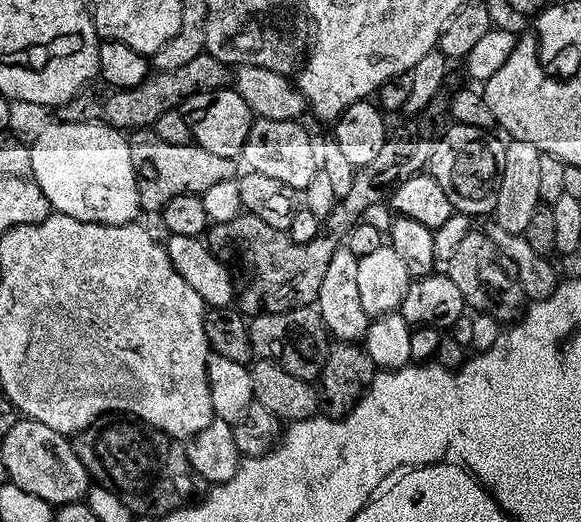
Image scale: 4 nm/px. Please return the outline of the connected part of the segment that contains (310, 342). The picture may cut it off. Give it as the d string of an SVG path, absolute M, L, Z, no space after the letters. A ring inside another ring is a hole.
M316 308L293 309L290 313L262 313L249 321L254 354L260 360L273 361L283 371L310 383L320 382L327 367L331 336Z

